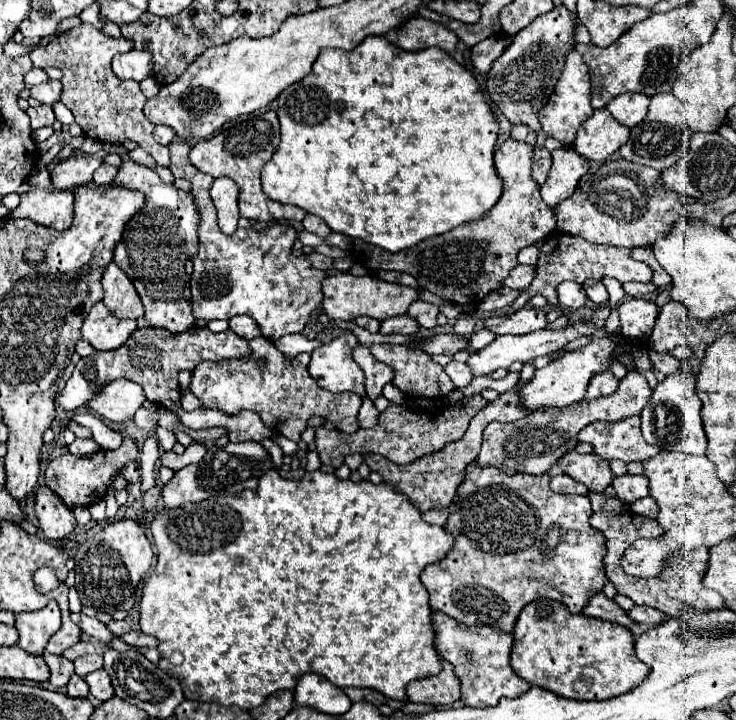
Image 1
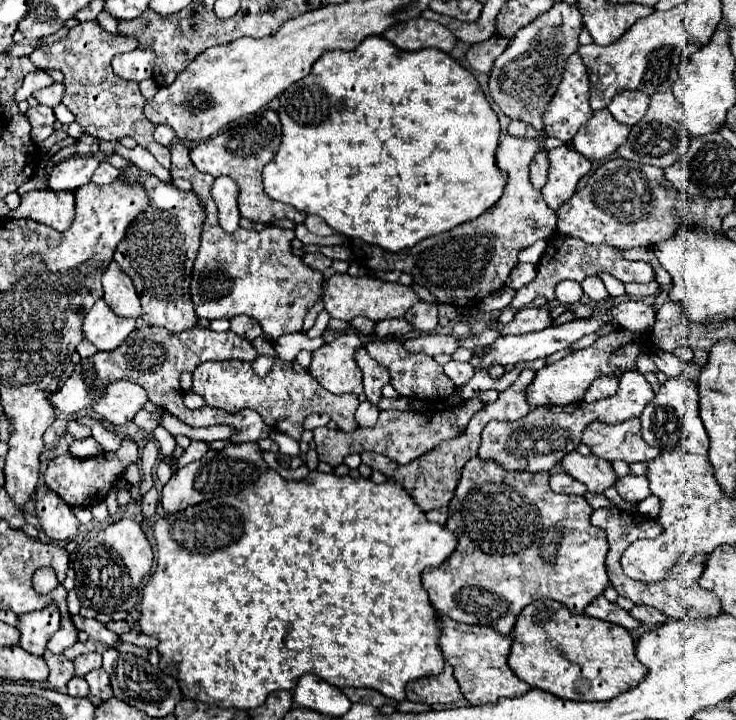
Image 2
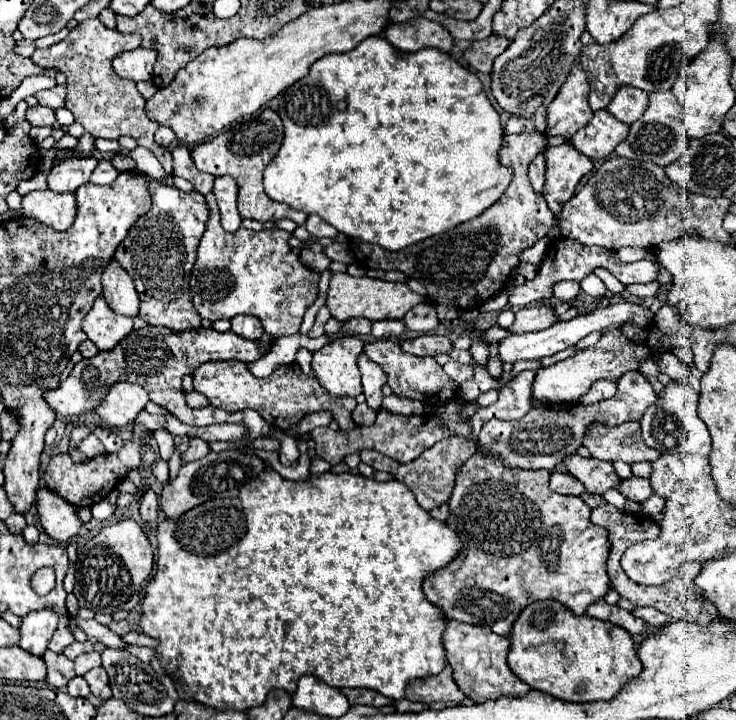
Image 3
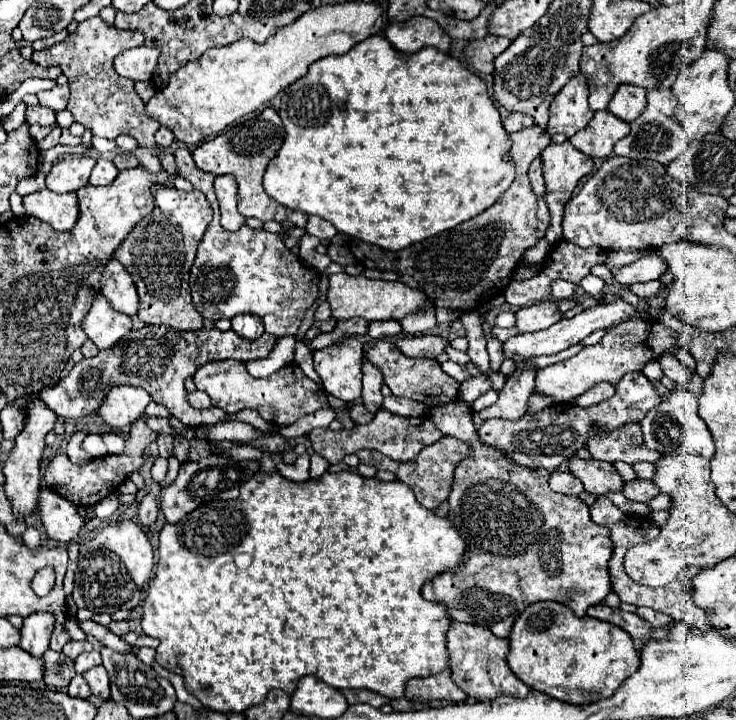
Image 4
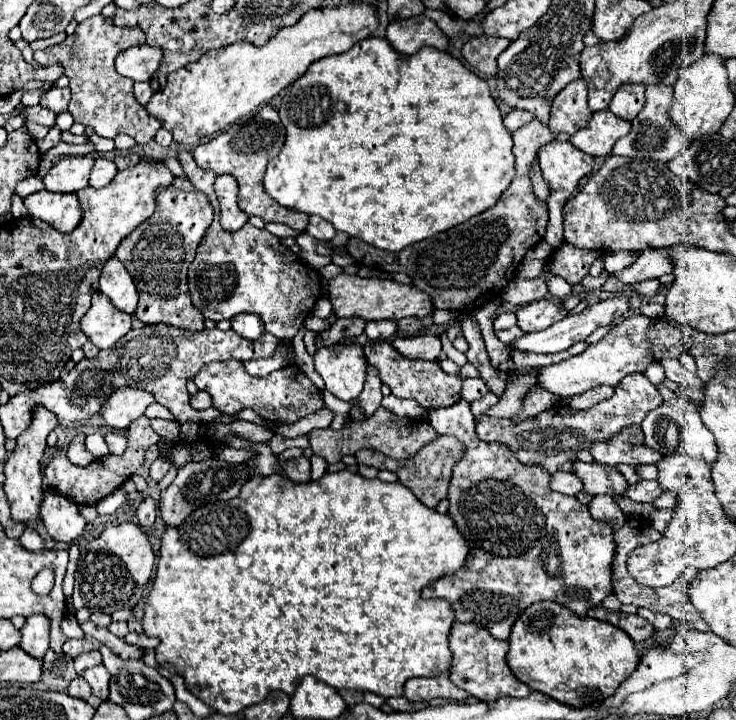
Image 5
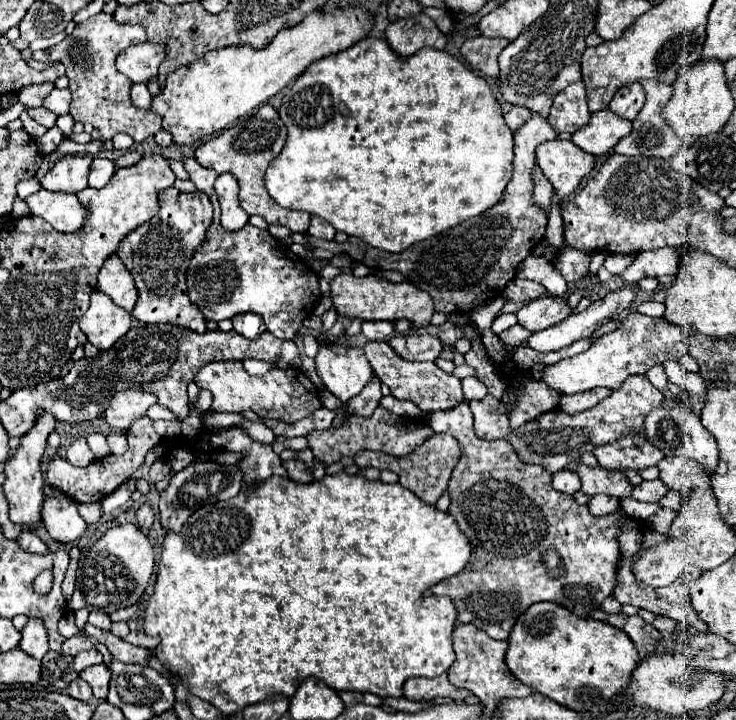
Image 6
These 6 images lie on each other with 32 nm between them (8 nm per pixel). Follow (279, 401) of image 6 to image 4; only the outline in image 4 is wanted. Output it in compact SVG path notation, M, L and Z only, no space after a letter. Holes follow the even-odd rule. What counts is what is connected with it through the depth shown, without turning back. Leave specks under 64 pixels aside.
M238 360L210 362L194 374L194 384L198 390L204 390L212 398L212 406L222 408L226 414L236 414L244 408L252 408L266 422L276 426L290 426L306 414L328 408L326 392L316 382L306 378L296 364L286 364L268 378L252 378L246 372L246 366Z

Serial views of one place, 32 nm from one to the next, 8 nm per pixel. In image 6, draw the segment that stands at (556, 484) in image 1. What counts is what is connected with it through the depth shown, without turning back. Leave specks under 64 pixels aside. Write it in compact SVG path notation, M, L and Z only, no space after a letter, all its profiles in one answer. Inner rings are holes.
M560 470L552 476L552 486L558 490L558 492L564 492L564 494L574 494L580 490L580 478L576 476L576 472L572 470Z

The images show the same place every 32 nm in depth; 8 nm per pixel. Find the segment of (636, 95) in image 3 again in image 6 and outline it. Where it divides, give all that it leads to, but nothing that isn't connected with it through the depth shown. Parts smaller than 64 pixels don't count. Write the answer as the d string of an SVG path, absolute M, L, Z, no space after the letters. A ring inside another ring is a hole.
M634 82L616 92L616 96L610 102L610 110L626 120L634 120L638 116L638 112L642 110L644 102L646 102L644 88L638 82Z

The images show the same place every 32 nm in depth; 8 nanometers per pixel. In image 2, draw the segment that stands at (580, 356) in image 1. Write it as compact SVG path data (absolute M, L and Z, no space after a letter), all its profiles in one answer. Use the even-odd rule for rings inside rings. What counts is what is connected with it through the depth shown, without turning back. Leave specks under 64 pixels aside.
M616 328L608 332L606 336L600 336L590 348L578 350L570 356L566 356L560 362L548 364L536 372L534 382L528 386L528 404L532 408L536 406L564 406L572 402L580 402L588 390L588 386L598 376L616 376L616 372L636 370L636 360L640 352L652 352L654 350L654 338L652 332L634 334L626 328Z

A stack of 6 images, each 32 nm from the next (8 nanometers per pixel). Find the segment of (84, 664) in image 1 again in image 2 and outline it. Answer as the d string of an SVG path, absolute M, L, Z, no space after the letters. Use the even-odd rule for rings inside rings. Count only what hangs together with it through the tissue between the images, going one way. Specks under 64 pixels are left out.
M98 652L78 656L78 658L74 660L74 666L76 666L76 676L86 676L90 670L102 666L102 656L100 656Z

